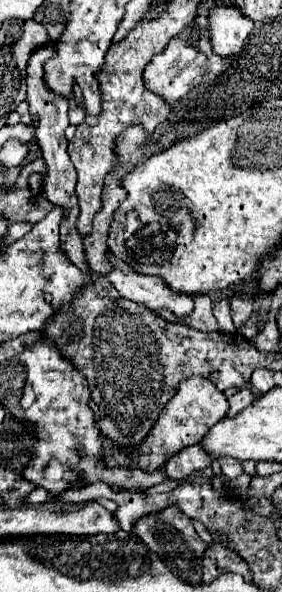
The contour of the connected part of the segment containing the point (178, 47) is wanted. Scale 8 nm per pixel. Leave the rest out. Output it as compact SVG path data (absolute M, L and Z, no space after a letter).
M191 25L175 39L169 41L169 45L165 47L165 51L157 53L153 57L153 61L145 67L145 89L149 89L151 93L157 93L165 103L175 103L177 99L181 99L183 95L187 95L191 89L195 89L197 85L209 83L213 81L217 75L221 75L225 71L225 67L229 65L229 59L221 59L213 53L211 49L211 41L209 35L205 33L197 45L187 45L185 41L189 41L187 37L191 35Z

